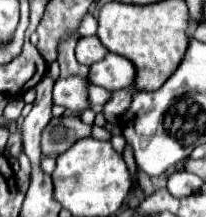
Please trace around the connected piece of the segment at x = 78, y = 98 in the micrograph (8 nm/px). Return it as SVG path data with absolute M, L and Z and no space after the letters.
M79 76L59 78L53 88L53 102L67 108L67 110L73 110L73 112L89 108L85 80Z

